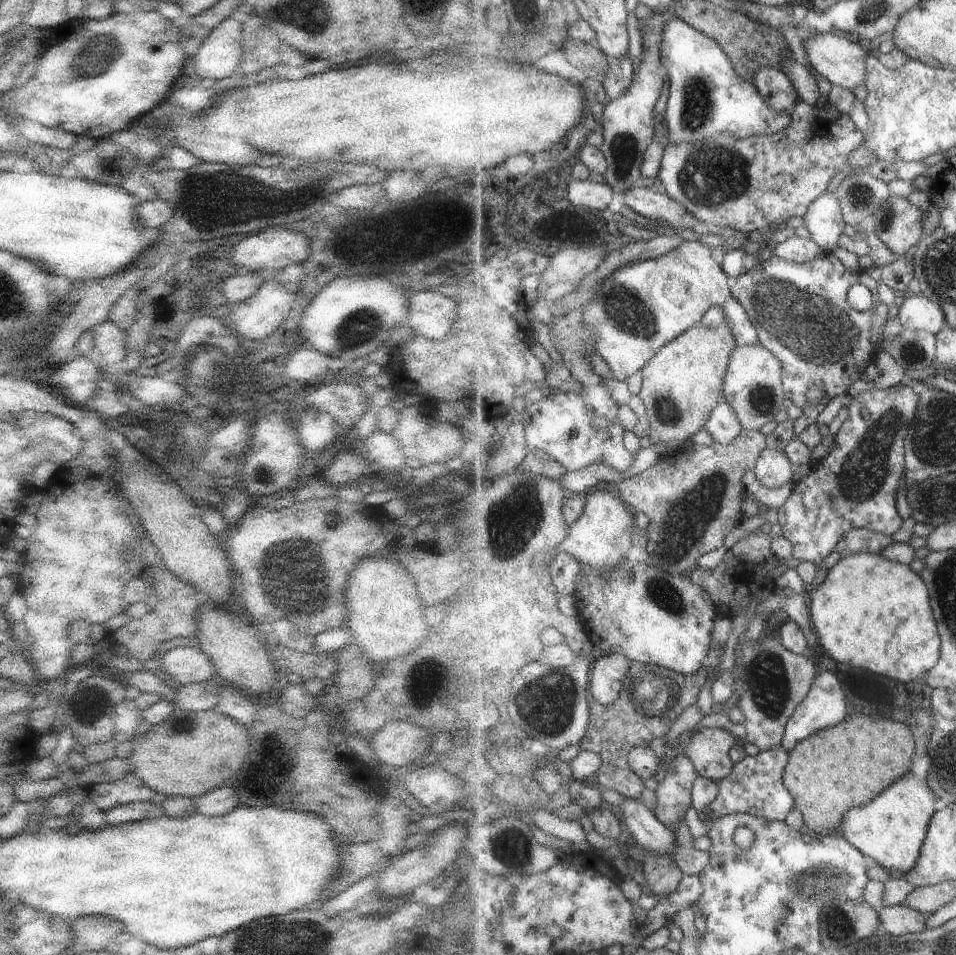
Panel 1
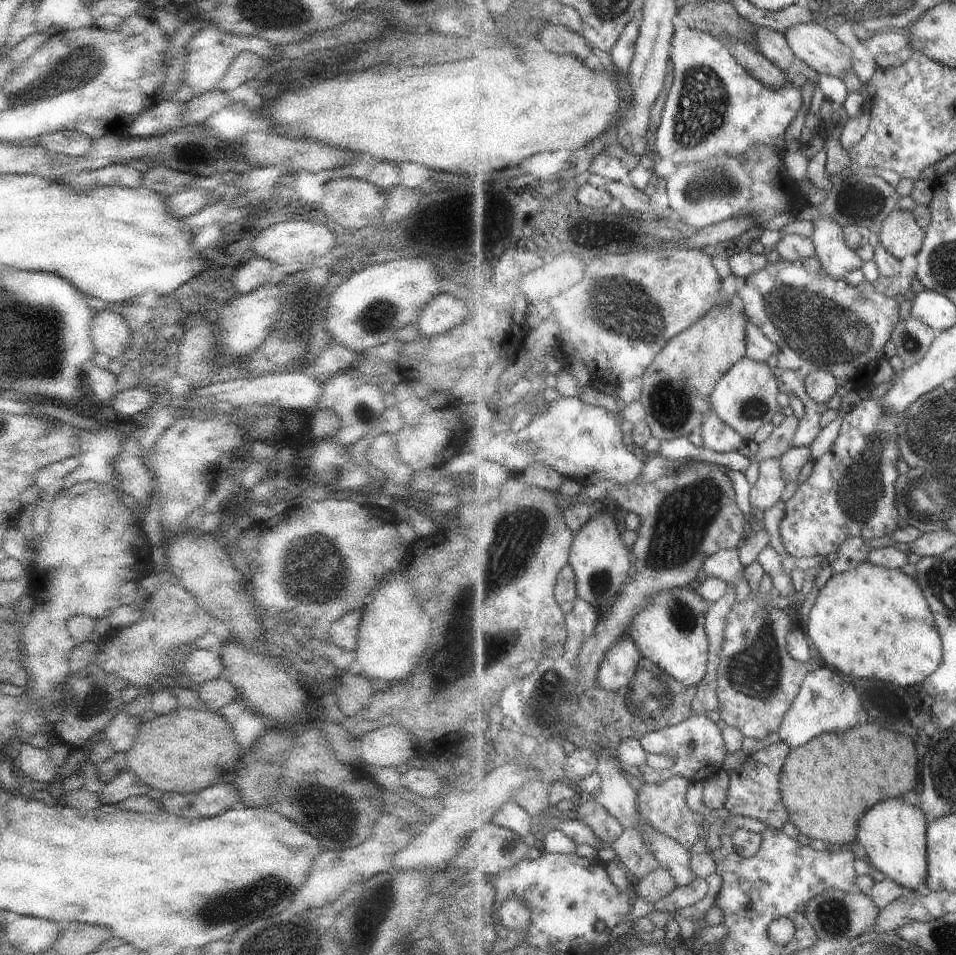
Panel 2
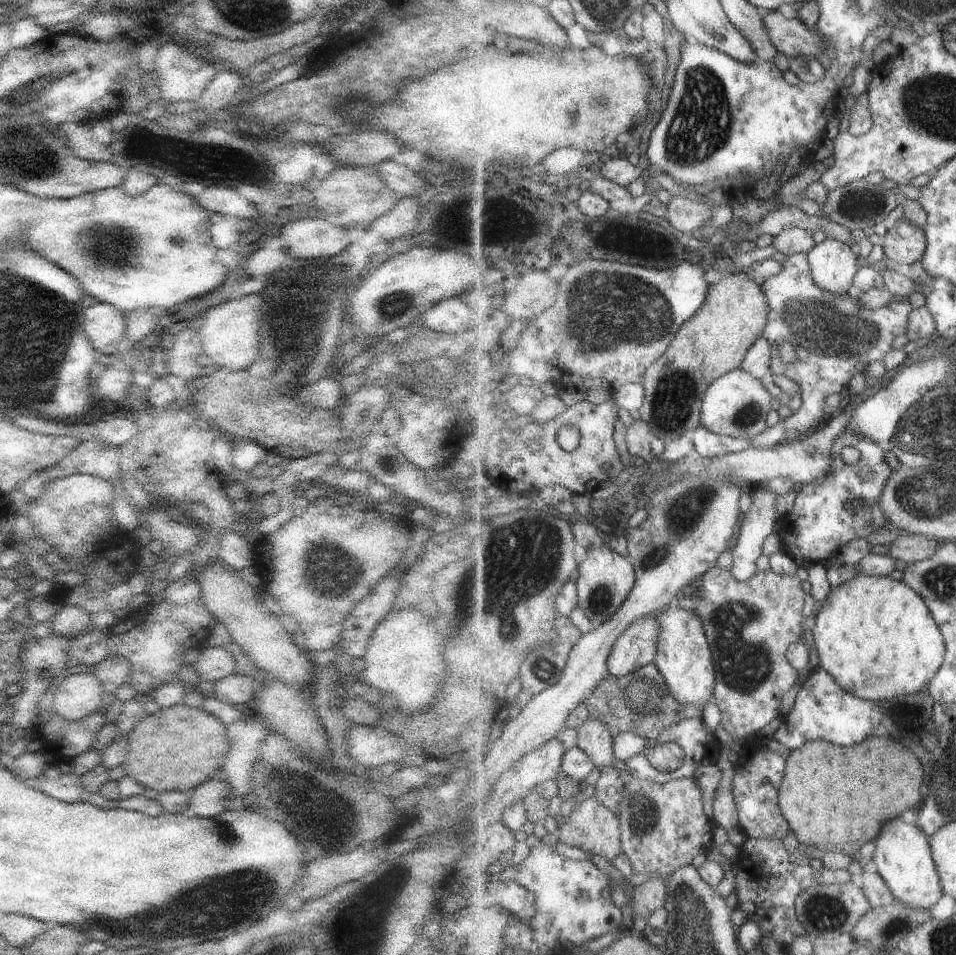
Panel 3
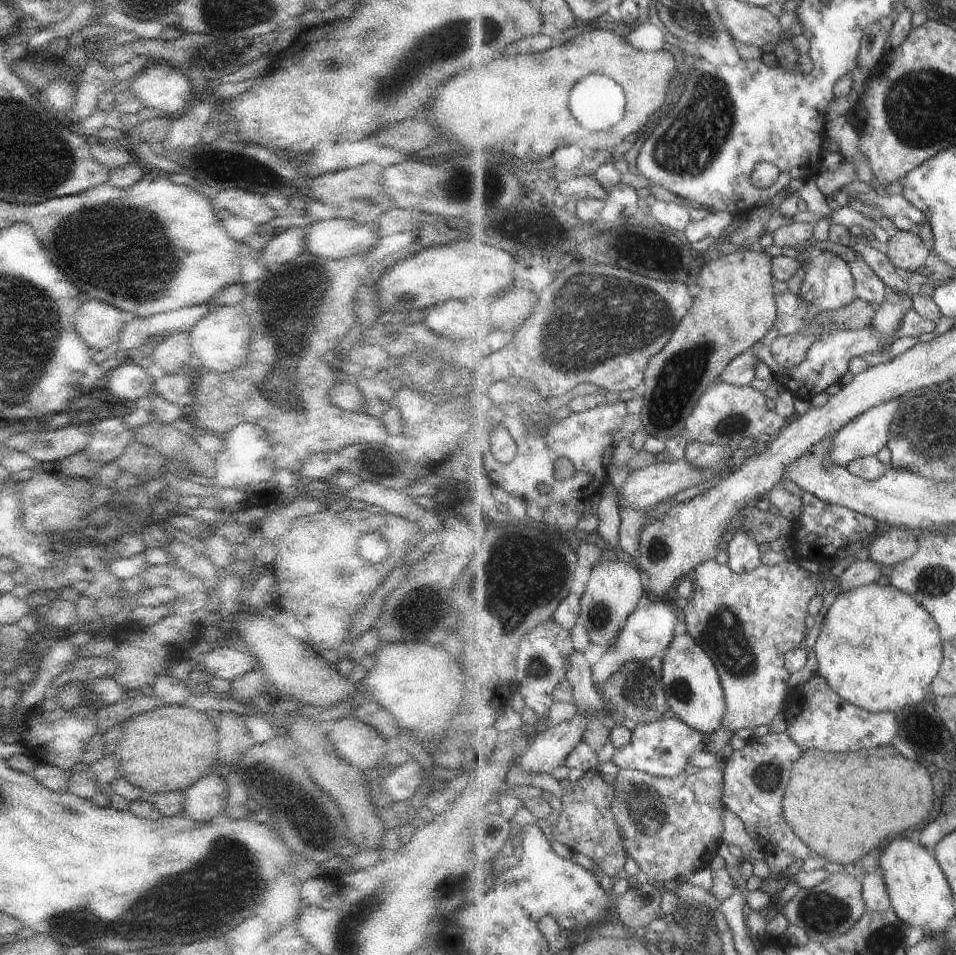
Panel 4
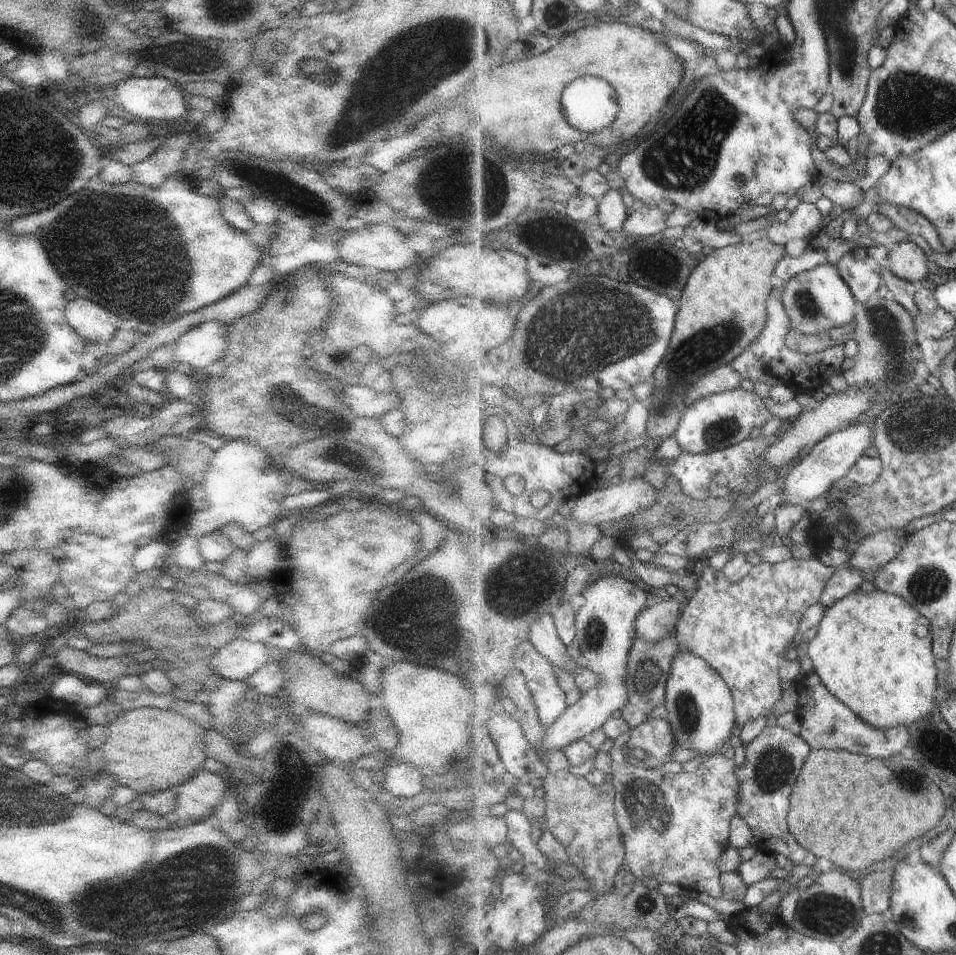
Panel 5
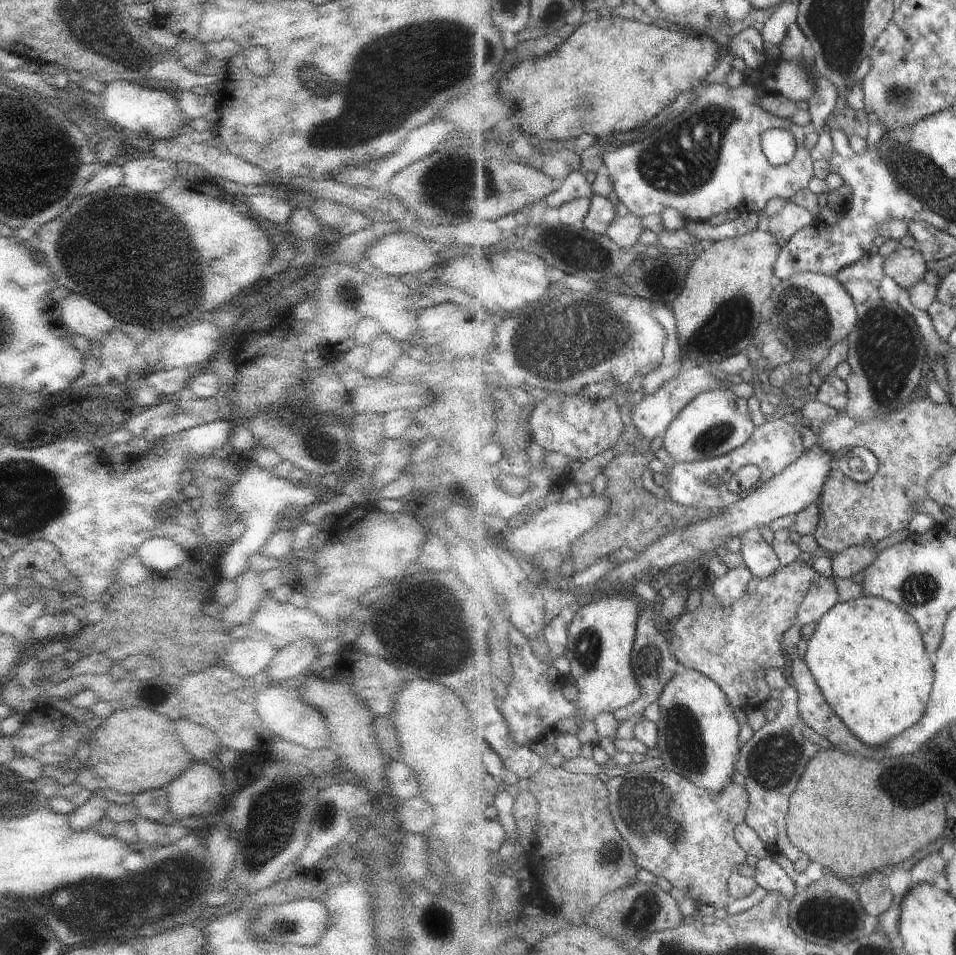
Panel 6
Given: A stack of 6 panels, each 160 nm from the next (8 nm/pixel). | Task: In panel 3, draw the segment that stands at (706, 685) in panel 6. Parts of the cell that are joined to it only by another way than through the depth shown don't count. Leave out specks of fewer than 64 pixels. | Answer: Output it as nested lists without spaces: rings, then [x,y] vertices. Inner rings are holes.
[[[672,603],[658,613],[658,623],[658,647],[654,663],[666,678],[670,693],[682,706],[694,704],[703,707],[713,701],[717,670],[703,619],[693,609],[680,608]]]

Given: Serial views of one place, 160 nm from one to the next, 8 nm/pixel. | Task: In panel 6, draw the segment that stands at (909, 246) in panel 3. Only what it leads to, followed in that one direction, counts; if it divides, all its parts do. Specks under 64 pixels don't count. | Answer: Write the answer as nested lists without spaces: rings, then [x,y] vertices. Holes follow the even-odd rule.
[[[901,246],[886,257],[884,274],[905,289],[909,290],[923,281],[925,272],[927,262],[923,250]]]

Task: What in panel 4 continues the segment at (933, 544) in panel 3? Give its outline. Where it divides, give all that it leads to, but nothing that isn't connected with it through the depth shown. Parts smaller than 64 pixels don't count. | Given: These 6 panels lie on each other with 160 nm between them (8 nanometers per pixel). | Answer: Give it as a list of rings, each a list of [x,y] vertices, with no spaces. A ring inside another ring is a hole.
[[[883,527],[870,540],[868,557],[871,560],[887,564],[899,564],[917,554],[919,533],[901,527]]]

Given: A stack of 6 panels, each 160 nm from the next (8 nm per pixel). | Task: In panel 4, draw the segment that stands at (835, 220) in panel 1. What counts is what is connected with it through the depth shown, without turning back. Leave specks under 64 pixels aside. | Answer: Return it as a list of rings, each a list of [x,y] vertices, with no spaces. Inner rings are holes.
[[[813,253],[807,263],[802,298],[814,304],[820,312],[836,311],[857,298],[855,287],[854,274],[841,254]]]

